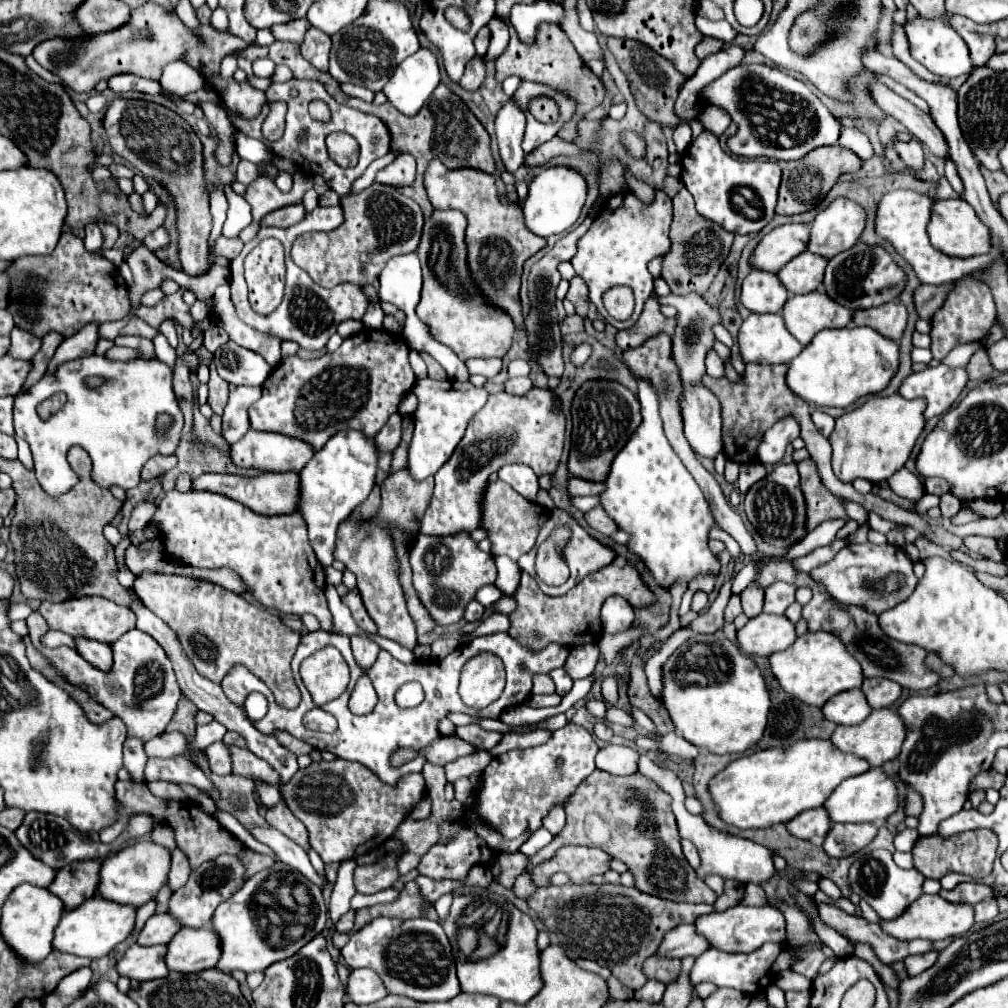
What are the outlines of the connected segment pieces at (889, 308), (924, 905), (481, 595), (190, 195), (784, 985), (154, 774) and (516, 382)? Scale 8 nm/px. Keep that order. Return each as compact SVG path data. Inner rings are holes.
M888 302L878 308L868 308L868 310L858 310L854 312L852 324L856 326L870 326L878 330L882 336L900 340L902 332L908 322L908 312L906 306L900 302Z
M922 894L916 902L912 902L902 914L902 918L896 918L894 922L882 922L882 928L892 934L898 940L912 940L912 938L924 938L924 940L942 940L942 938L956 938L962 936L974 926L974 906L972 904L952 904L938 894Z
M494 584L484 586L484 588L478 590L478 594L476 594L476 600L478 600L478 602L484 602L486 608L492 606L492 604L494 604L496 600L500 600L500 598L502 598L502 592L500 592L500 588L494 586Z
M116 98L110 102L104 116L104 130L112 152L138 168L146 178L162 182L176 198L178 230L180 230L179 259L188 276L202 276L210 270L208 236L212 228L212 214L204 188L202 144L192 126L170 108L146 102Z
M790 970L778 974L776 982L774 982L778 988L782 988L784 992L786 990L808 990L812 986L812 982L806 978L806 976L800 976L800 974L794 974Z
M174 756L174 758L150 758L146 766L146 780L170 780L170 782L186 782L196 786L200 792L208 794L214 802L220 798L216 786L206 778L206 774L188 758L188 756Z
M510 378L510 380L506 382L506 392L516 394L516 396L524 396L524 394L528 394L528 390L532 390L532 388L534 388L534 384L532 384L530 378Z

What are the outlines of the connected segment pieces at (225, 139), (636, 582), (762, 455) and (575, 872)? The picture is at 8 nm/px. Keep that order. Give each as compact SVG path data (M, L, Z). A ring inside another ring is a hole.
M200 102L198 104L206 116L206 120L210 122L210 128L214 132L216 138L216 150L214 150L214 158L218 166L230 166L232 164L232 156L236 152L236 134L238 130L234 130L234 126L230 124L226 112L212 102Z
M618 556L610 566L586 576L578 586L574 586L574 590L566 592L564 596L556 596L556 598L544 594L538 588L536 580L530 578L528 572L522 572L520 584L518 584L516 592L512 594L512 598L516 600L516 610L512 614L508 614L508 618L510 618L508 634L514 640L518 640L522 646L526 646L528 650L534 650L534 652L544 650L552 642L562 644L566 648L594 644L602 636L600 634L602 632L600 608L602 608L604 600L610 596L626 598L634 610L648 608L654 604L654 594L646 588L644 580L638 574L638 570L634 568L634 564L624 556Z
M794 416L780 418L760 440L756 456L762 464L776 464L782 460L786 446L800 436L800 424Z
M564 846L554 858L534 866L536 886L546 886L554 872L566 872L576 884L584 884L586 878L594 874L604 874L610 870L612 856L600 848L586 846Z

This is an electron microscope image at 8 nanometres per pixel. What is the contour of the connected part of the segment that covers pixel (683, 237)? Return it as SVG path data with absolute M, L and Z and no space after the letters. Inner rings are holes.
M682 188L672 198L672 204L674 204L674 218L670 224L672 246L670 246L670 252L664 254L662 278L670 286L672 294L688 294L688 292L704 294L710 288L720 264L726 260L734 234L724 230L720 224L714 224L714 222L702 218L696 212L692 194L686 188Z

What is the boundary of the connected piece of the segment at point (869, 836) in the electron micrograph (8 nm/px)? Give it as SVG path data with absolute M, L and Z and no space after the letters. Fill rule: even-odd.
M860 822L860 824L834 824L832 830L826 834L824 850L832 858L844 858L852 856L854 852L868 846L878 834L878 826L872 822Z

